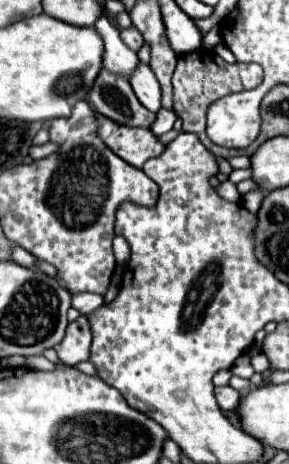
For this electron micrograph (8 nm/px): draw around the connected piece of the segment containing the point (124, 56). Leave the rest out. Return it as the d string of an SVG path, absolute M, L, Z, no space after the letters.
M99 17L93 27L103 39L105 69L109 69L111 73L121 73L121 75L129 77L131 71L137 67L137 61L139 61L137 53L129 51L129 47L125 47L125 43L121 43L119 29L115 25L111 25L107 17Z

